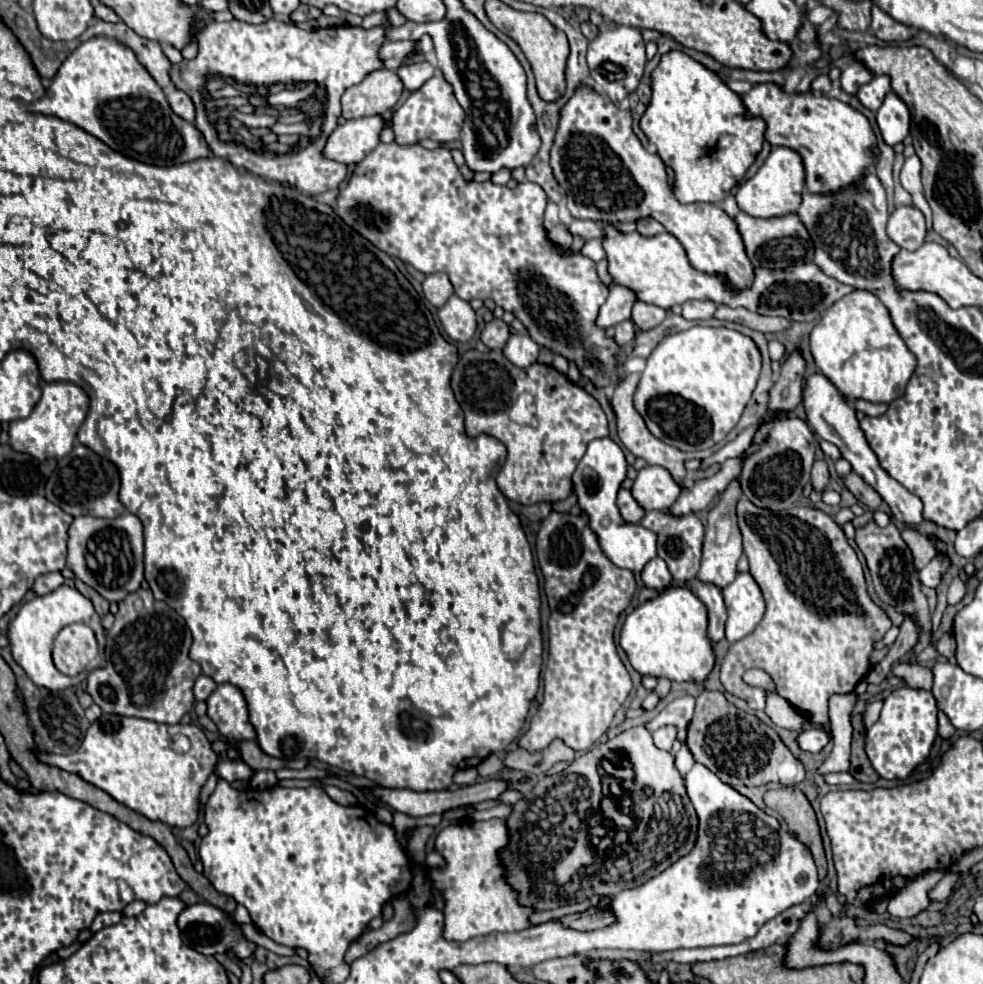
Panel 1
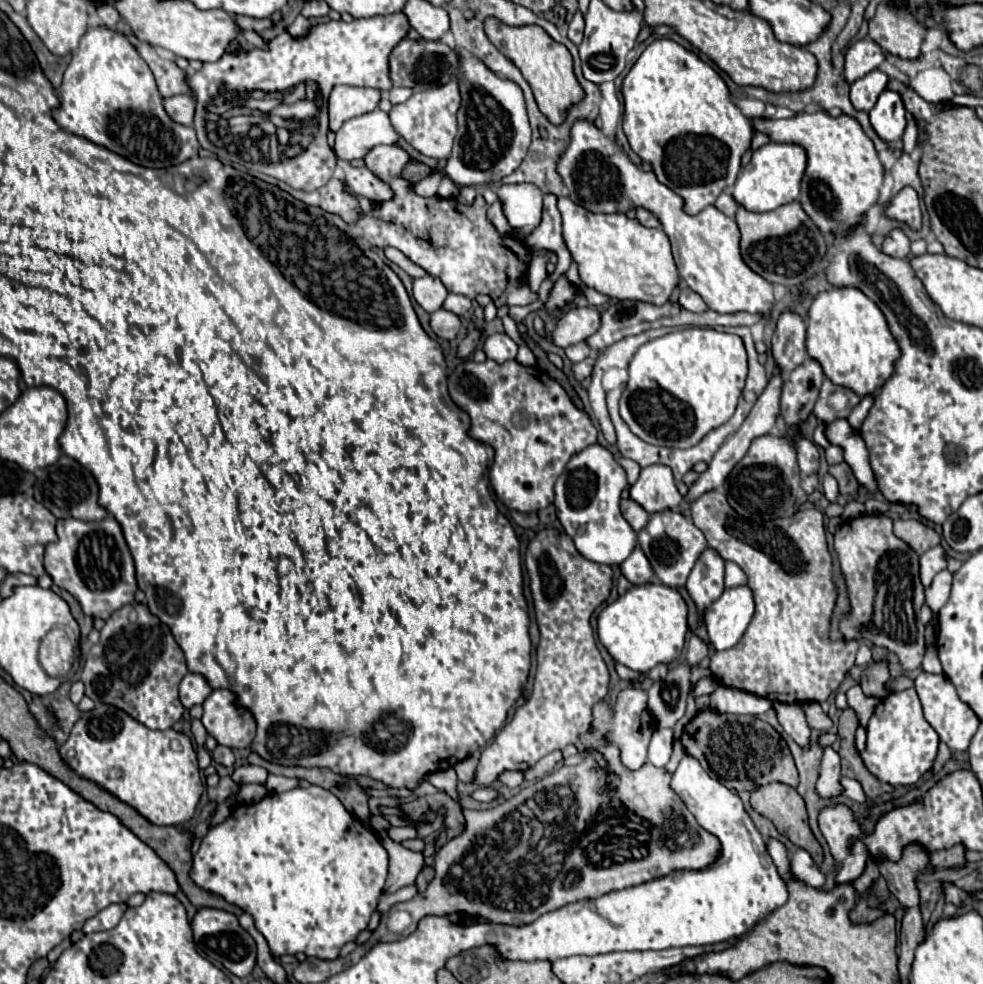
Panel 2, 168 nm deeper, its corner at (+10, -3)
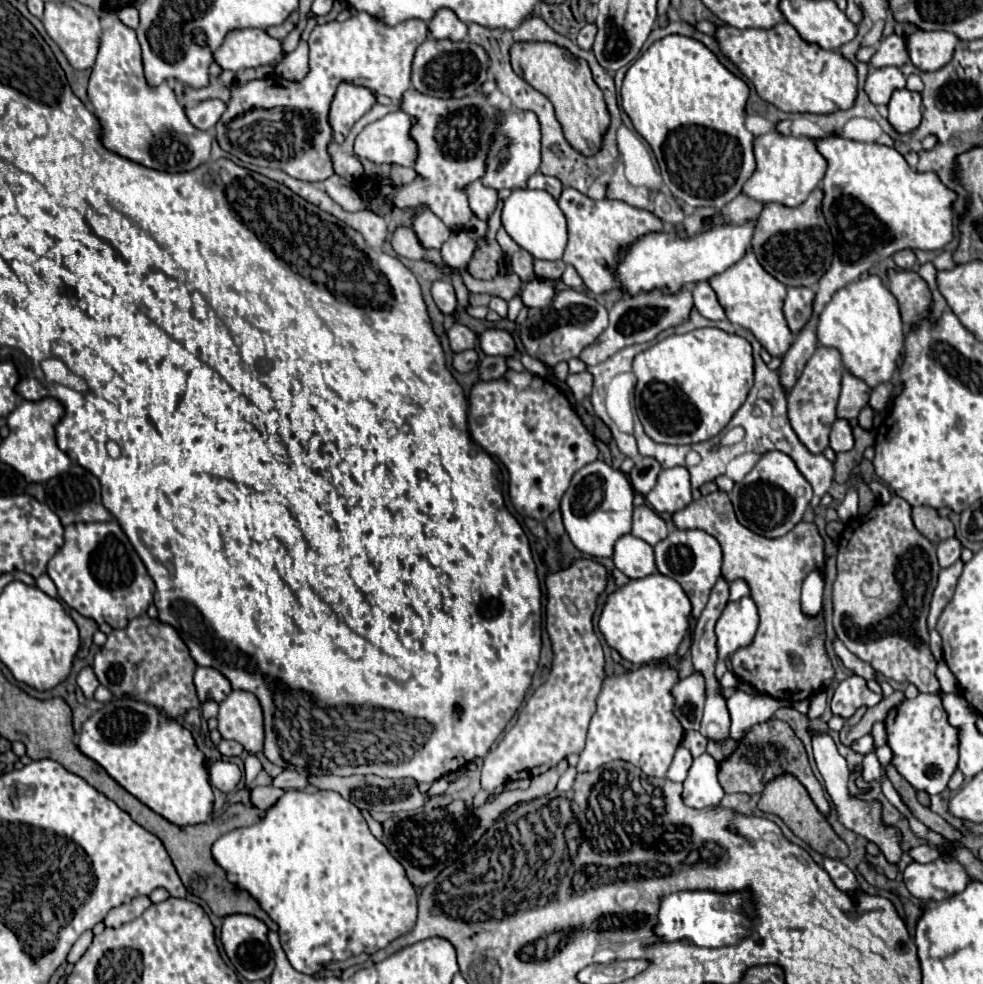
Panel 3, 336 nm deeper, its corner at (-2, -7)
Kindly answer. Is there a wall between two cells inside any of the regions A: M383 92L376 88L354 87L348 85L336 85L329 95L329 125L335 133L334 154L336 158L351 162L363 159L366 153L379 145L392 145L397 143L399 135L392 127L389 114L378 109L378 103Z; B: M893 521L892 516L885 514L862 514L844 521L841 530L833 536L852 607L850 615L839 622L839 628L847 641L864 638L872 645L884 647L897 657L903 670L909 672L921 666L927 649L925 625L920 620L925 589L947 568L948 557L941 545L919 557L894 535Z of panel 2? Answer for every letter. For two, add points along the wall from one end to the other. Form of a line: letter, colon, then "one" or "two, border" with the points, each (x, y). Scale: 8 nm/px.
A: two, border (377, 109), (350, 117), (335, 133)
B: two, border (919, 557), (918, 575), (921, 584), (925, 588)

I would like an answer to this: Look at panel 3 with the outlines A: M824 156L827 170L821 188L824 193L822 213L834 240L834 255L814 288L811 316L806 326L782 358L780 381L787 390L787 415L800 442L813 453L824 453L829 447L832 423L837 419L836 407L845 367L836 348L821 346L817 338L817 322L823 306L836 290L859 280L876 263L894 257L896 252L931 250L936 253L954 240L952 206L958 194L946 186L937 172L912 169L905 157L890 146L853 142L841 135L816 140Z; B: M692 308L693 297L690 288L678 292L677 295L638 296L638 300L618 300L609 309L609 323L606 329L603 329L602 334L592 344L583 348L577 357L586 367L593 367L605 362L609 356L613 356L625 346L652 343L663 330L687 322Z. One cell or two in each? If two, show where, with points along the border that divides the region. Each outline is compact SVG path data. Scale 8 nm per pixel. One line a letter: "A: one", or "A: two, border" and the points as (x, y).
A: two, border (818, 344), (805, 362), (799, 376), (787, 391)
B: one

